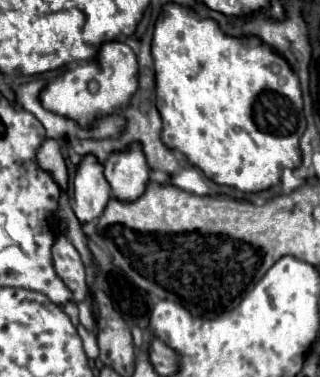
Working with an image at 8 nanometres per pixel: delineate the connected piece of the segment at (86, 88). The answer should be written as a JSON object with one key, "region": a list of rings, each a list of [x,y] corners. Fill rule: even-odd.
{"region":[[[106,41],[102,43],[96,59],[84,65],[72,65],[58,79],[48,81],[40,99],[46,109],[76,119],[82,127],[88,127],[96,117],[108,115],[130,103],[130,97],[138,87],[136,75],[138,75],[138,61],[134,51],[122,41]]]}

